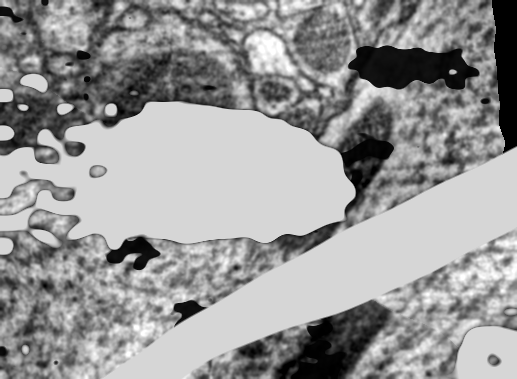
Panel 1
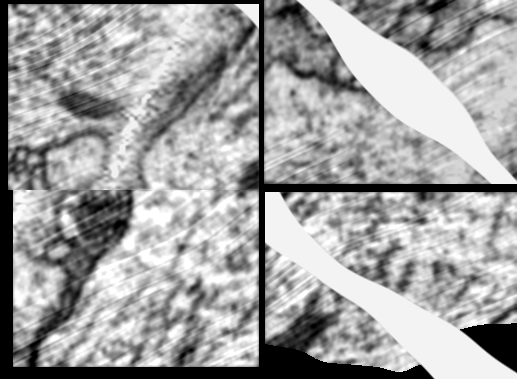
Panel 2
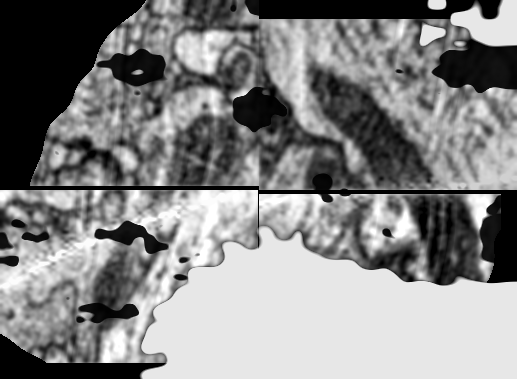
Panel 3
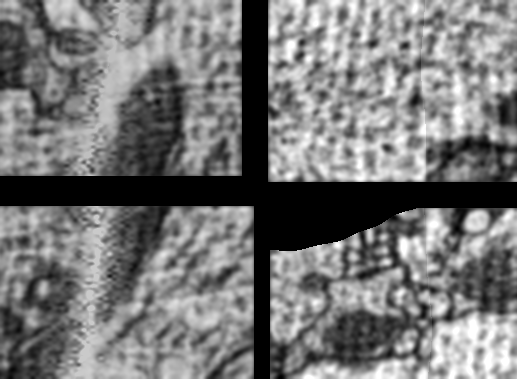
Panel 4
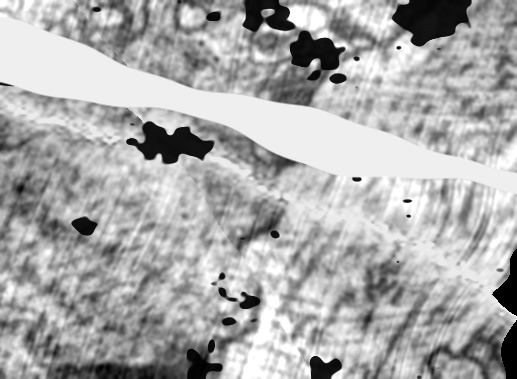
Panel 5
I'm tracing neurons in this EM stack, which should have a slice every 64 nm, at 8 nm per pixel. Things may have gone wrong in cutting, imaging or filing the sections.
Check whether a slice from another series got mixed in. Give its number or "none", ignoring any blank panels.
none

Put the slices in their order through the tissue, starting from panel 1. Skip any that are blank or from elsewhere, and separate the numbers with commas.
1, 4, 3, 5, 2

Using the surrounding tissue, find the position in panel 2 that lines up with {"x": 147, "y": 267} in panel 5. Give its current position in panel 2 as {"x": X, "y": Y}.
{"x": 157, "y": 13}

